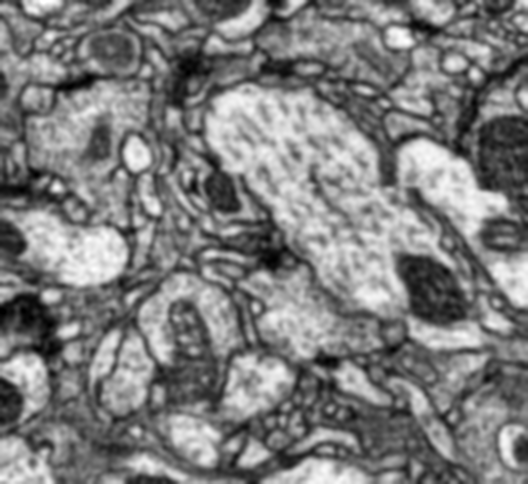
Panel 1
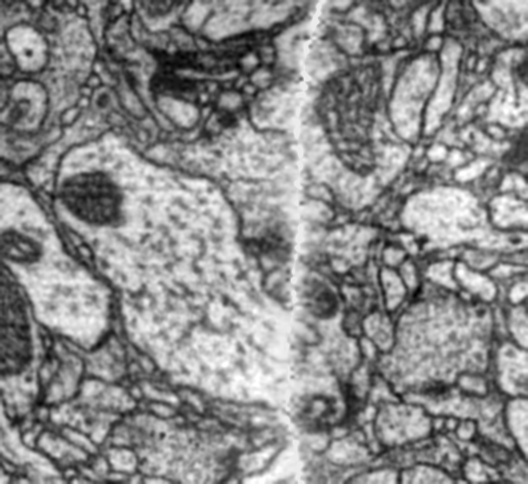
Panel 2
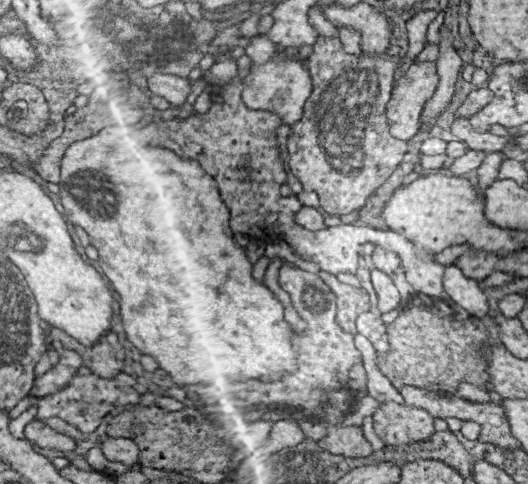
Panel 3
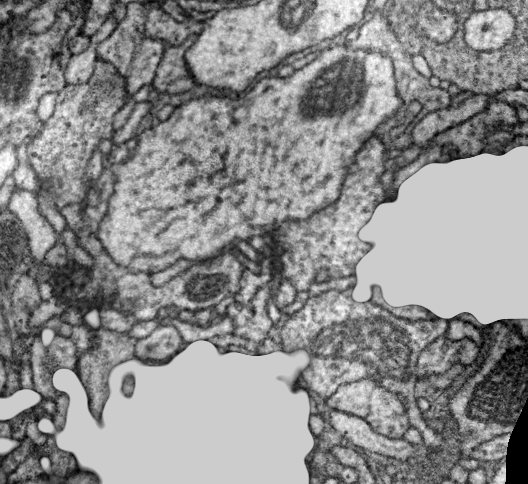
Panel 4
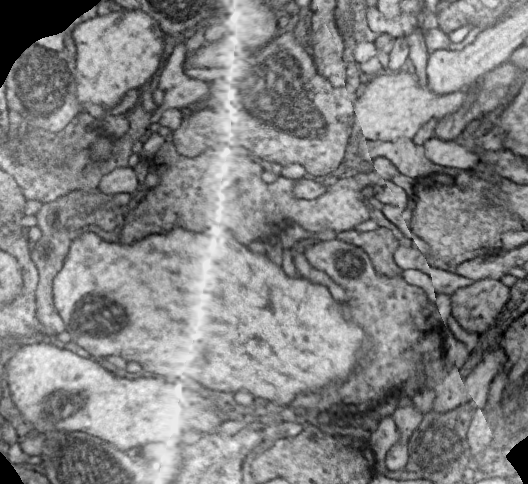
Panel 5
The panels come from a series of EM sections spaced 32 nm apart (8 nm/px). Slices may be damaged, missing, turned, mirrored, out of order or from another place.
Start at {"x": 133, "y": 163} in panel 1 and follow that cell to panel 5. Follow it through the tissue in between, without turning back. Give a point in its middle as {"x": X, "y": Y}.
{"x": 407, "y": 258}

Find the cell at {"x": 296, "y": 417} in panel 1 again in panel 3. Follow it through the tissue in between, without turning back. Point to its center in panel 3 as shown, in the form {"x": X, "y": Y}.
{"x": 249, "y": 28}

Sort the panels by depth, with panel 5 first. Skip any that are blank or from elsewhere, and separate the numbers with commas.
5, 3, 2, 4, 1

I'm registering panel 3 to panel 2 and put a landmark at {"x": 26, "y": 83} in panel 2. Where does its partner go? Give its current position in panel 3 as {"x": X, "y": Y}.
{"x": 22, "y": 86}

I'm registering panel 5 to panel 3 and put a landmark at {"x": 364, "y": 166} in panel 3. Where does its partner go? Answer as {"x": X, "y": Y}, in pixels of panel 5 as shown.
{"x": 328, "y": 124}

